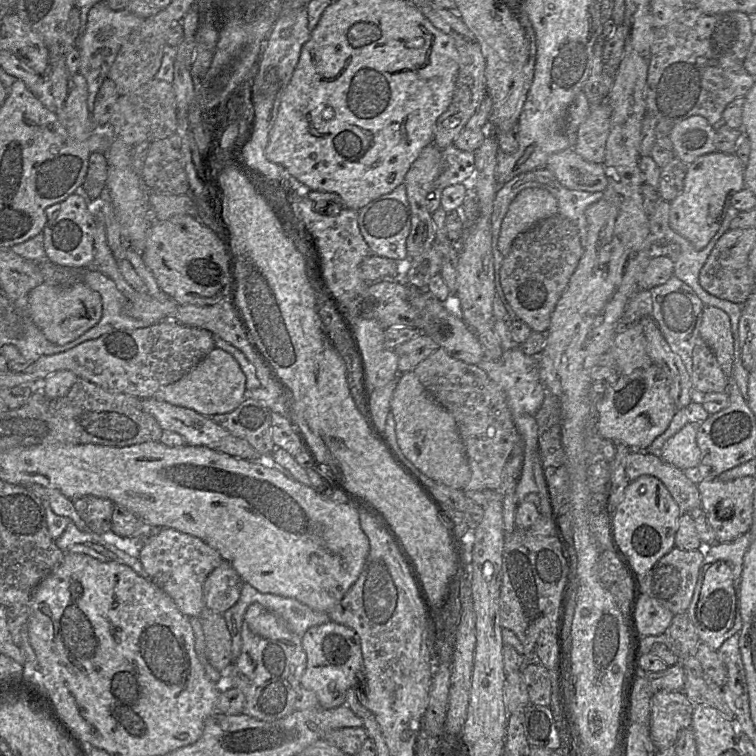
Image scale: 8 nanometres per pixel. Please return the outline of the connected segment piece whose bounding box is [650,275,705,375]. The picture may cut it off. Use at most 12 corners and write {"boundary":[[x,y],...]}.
{"boundary":[[674,275],[650,318],[690,375],[704,303]]}

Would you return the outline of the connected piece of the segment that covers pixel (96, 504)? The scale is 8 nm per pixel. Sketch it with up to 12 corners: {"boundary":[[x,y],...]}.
{"boundary":[[87,495],[73,502],[91,532],[111,530],[111,500]]}

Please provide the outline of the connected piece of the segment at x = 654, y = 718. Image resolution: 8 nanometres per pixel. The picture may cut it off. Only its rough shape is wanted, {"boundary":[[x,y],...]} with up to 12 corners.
{"boundary":[[660,690],[650,701],[656,751],[691,728],[694,704]]}

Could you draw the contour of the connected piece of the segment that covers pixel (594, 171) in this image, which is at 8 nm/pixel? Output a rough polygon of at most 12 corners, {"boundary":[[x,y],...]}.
{"boundary":[[572,148],[551,155],[545,168],[570,190],[603,192],[604,165]]}

